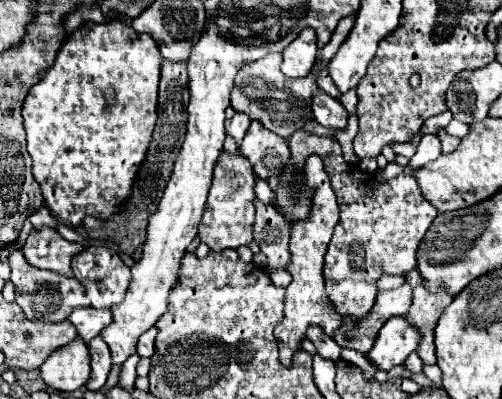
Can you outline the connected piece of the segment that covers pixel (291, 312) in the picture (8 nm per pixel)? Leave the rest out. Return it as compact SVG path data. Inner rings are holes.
M310 155L304 163L302 171L304 185L312 189L312 207L308 219L300 221L290 221L292 235L290 235L290 263L288 263L288 273L292 275L292 283L286 287L286 297L284 297L284 317L276 327L276 339L280 345L280 361L284 365L290 365L290 357L294 351L300 349L300 341L306 337L306 327L310 323L320 325L328 335L334 335L340 329L340 315L332 309L326 293L324 293L324 277L322 277L322 263L324 263L324 253L330 243L332 231L338 223L338 203L336 195L330 187L328 175L322 167L320 155Z

